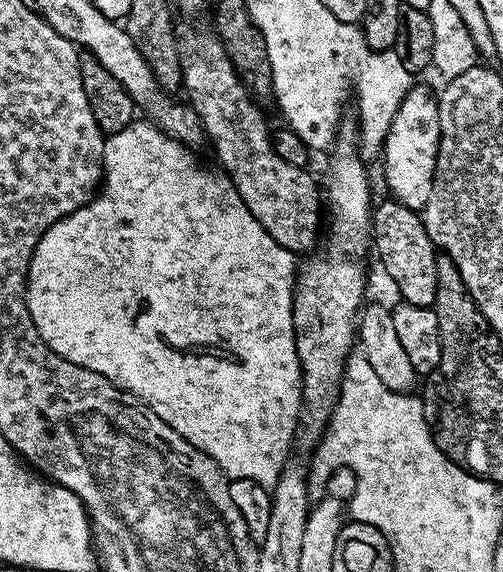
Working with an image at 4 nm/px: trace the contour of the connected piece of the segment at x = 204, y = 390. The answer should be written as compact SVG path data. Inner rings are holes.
M134 119L130 125L123 127L123 131L108 134L103 147L105 175L99 186L99 192L94 196L93 200L83 207L79 207L71 215L59 219L59 223L52 225L39 239L35 251L31 255L29 278L25 284L25 302L32 312L35 327L41 332L41 338L45 340L48 346L57 350L57 354L60 357L66 357L71 363L87 367L87 371L95 371L99 375L103 375L122 391L131 392L128 394L131 394L140 404L150 409L155 415L159 415L159 419L163 419L163 423L167 423L167 427L179 431L179 435L183 435L183 439L187 439L187 443L191 443L199 451L207 454L224 471L226 477L234 481L251 479L260 485L272 487L277 484L281 470L286 468L287 460L285 461L285 456L288 455L289 448L291 450L294 448L301 415L301 364L297 358L297 337L293 333L293 286L299 272L299 261L291 250L283 248L279 243L275 243L275 239L271 239L271 235L267 235L267 231L257 222L255 215L251 215L251 211L243 203L243 199L239 195L239 191L234 187L232 179L226 177L224 172L221 171L217 171L217 174L208 173L189 153L192 152L186 146L179 141L173 140L172 137L168 137L162 129L157 128L148 119Z

